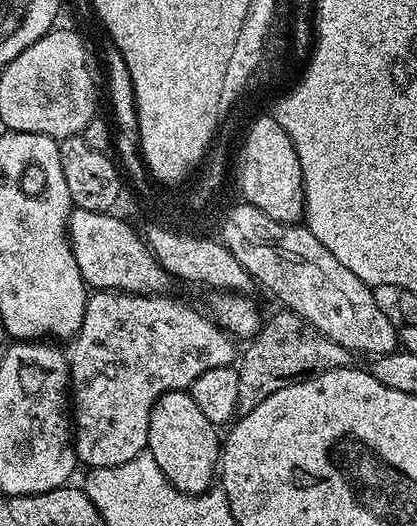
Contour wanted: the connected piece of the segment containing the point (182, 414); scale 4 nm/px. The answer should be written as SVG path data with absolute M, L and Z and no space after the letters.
M189 391L166 392L152 406L152 418L148 422L147 449L156 458L156 466L164 470L168 482L189 496L205 492L215 483L220 468L220 432L208 418L204 418L200 406L192 402Z

